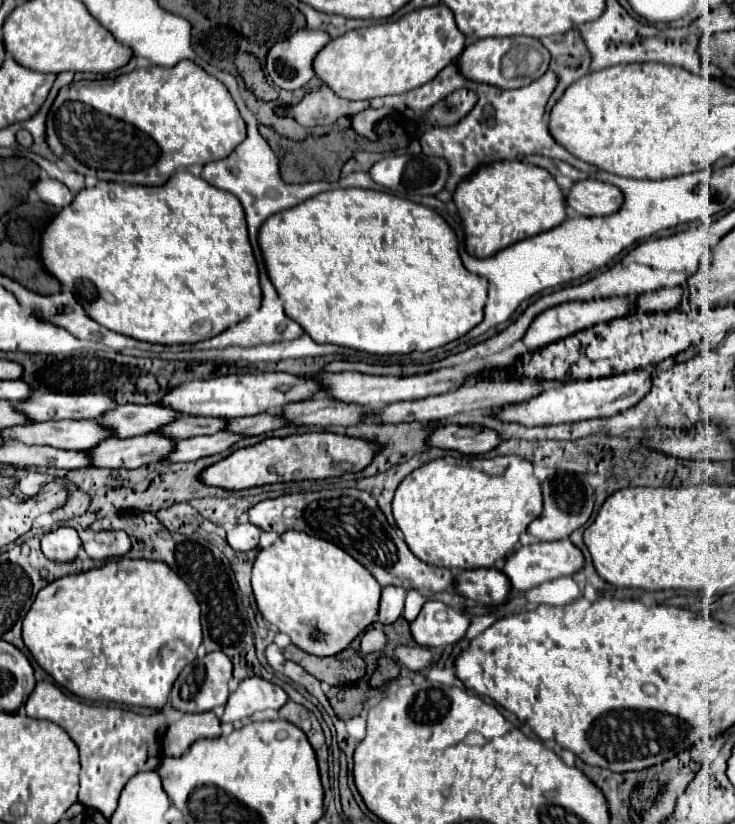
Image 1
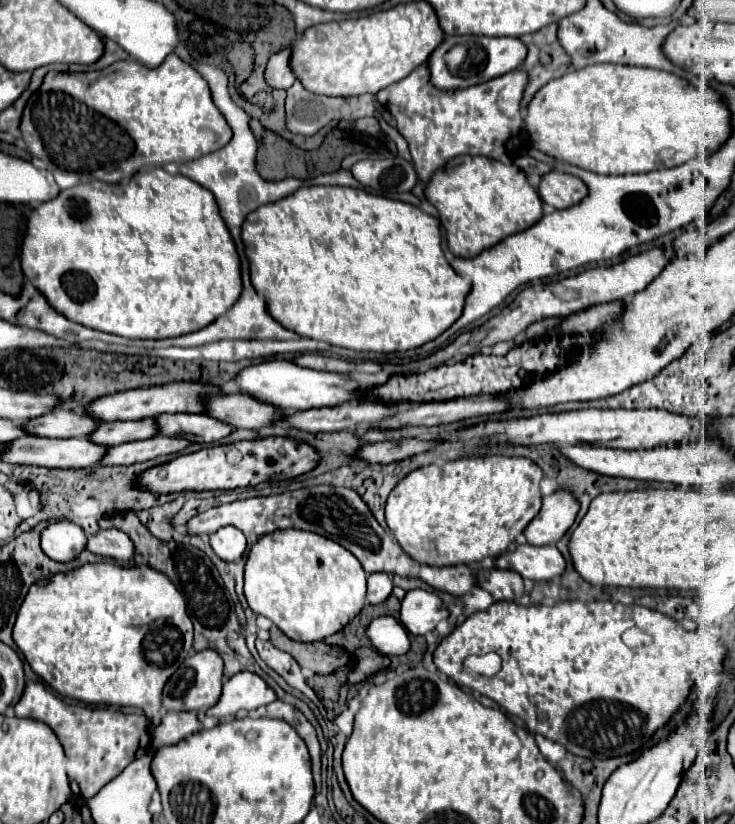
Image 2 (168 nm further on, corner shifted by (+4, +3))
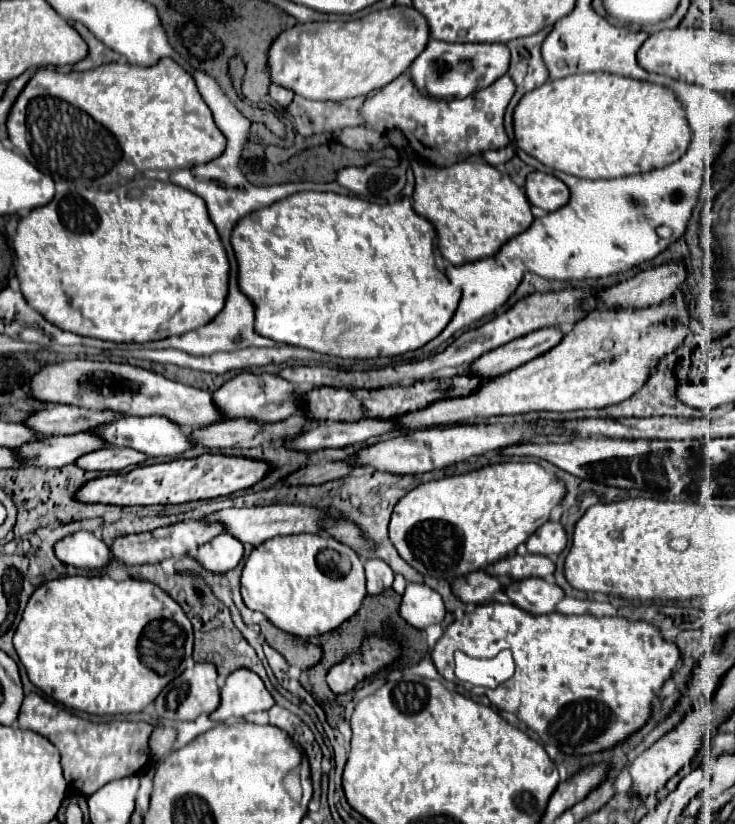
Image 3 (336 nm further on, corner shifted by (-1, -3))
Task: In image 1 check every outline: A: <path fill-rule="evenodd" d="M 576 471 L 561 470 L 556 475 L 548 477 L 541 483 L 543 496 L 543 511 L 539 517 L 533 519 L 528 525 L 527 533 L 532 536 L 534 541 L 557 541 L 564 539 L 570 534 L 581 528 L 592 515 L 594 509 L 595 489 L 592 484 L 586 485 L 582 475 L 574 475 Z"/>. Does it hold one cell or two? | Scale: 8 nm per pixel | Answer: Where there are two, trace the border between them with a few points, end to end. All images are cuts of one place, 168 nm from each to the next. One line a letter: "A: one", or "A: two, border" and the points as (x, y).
A: one

